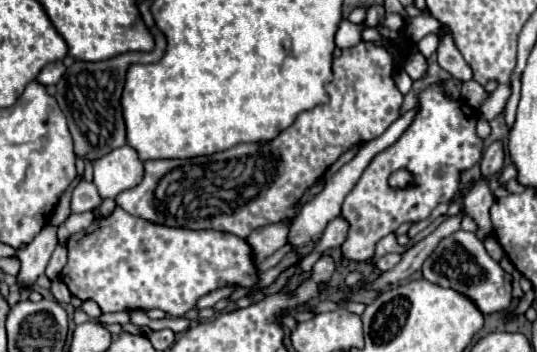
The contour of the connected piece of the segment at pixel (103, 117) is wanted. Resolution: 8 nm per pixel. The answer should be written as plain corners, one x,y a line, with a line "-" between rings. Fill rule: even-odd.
158,32
155,48
151,52
125,52
101,62
75,62
67,68
65,76
57,82
55,100
59,102
63,114
67,116
69,132
75,140
75,154
79,154
81,158
95,160
99,156
105,156
113,148
125,144
125,124
119,106
125,84
125,72
135,62
151,64
161,60
163,52
165,52
165,38

